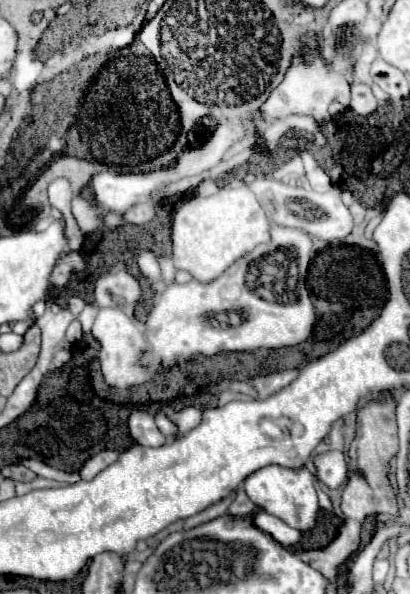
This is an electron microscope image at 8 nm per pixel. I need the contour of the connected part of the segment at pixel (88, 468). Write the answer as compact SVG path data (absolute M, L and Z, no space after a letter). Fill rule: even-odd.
M105 449L103 453L97 453L97 455L91 457L91 459L83 465L83 469L79 471L81 479L85 479L85 481L93 479L93 477L95 477L97 473L101 473L107 465L111 465L111 461L115 461L115 457L119 457L119 453L117 453L117 451L111 451L111 449Z

